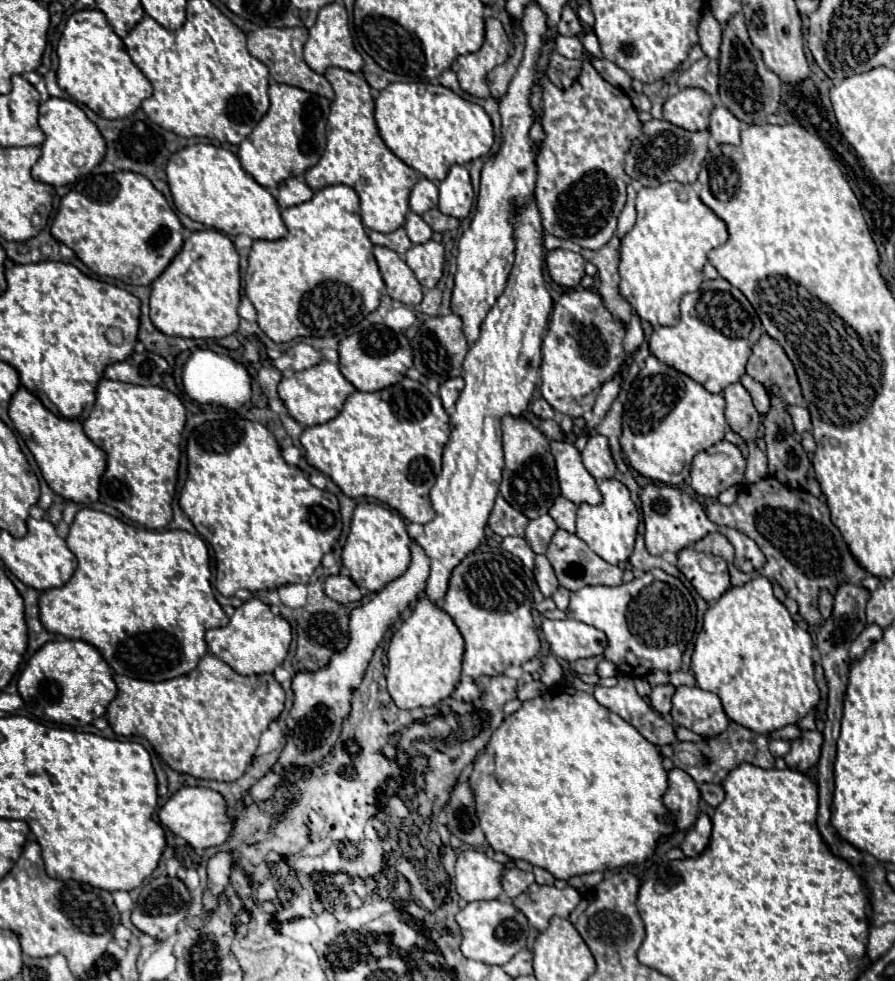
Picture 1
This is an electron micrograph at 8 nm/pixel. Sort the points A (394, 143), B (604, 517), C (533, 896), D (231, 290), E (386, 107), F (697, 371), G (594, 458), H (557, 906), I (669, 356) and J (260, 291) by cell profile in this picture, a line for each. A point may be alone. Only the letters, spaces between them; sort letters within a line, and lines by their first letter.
A E
B
C H
D
F I
G
J

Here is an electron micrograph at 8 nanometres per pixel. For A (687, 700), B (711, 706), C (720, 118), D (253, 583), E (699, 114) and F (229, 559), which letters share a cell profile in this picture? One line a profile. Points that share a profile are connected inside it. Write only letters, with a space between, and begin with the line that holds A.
A B
C
D F
E

